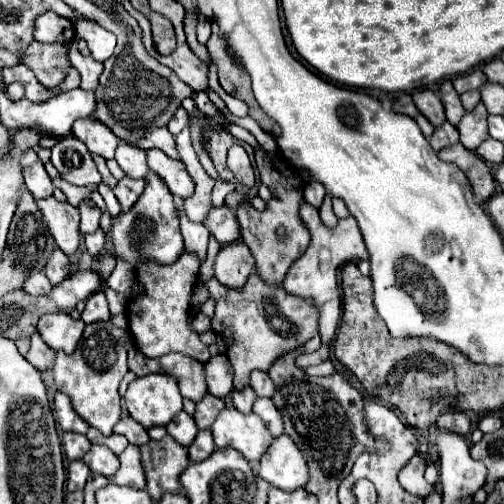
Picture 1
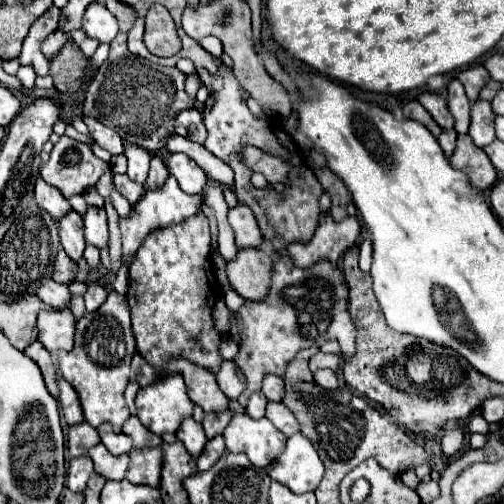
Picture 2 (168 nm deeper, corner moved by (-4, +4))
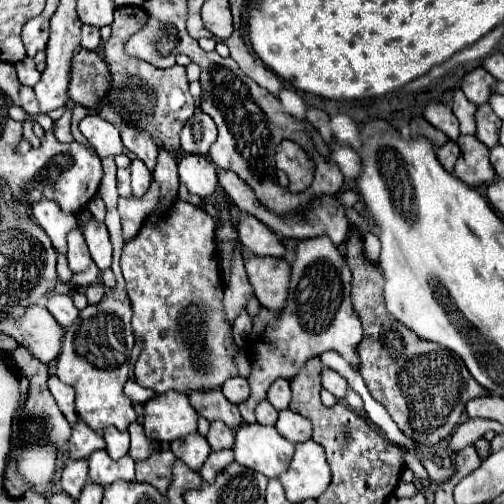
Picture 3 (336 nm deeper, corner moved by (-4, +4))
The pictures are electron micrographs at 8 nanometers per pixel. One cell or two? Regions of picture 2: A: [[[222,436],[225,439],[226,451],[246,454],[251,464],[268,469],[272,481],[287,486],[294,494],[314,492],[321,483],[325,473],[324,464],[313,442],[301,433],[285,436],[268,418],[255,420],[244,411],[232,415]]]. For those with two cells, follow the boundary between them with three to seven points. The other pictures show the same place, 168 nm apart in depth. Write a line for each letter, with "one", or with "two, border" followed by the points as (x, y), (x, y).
A: two, border (288, 437), (281, 453), (267, 468)

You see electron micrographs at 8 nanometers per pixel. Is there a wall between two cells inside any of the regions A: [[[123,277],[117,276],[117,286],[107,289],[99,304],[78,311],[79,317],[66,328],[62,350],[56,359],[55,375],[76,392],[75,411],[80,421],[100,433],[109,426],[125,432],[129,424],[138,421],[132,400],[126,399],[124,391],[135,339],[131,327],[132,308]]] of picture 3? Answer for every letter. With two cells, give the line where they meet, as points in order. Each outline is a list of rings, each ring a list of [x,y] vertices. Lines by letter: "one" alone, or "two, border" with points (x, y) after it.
A: one

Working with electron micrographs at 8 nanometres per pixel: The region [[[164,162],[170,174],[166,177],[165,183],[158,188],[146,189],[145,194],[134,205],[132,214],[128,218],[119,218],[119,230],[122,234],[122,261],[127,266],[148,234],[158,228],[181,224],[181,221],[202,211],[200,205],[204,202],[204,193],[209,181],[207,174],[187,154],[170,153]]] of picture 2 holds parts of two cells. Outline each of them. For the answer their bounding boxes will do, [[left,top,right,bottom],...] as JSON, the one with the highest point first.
[[164,153,208,195],[119,176,204,266]]

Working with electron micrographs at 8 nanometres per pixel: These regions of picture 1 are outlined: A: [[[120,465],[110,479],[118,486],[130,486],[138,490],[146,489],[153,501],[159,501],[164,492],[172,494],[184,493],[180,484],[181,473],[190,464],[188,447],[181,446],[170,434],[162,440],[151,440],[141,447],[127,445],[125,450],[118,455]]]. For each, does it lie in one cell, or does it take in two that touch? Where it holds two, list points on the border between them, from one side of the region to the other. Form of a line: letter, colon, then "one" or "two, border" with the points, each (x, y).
A: two, border (139, 447), (140, 464), (145, 476), (146, 488)

